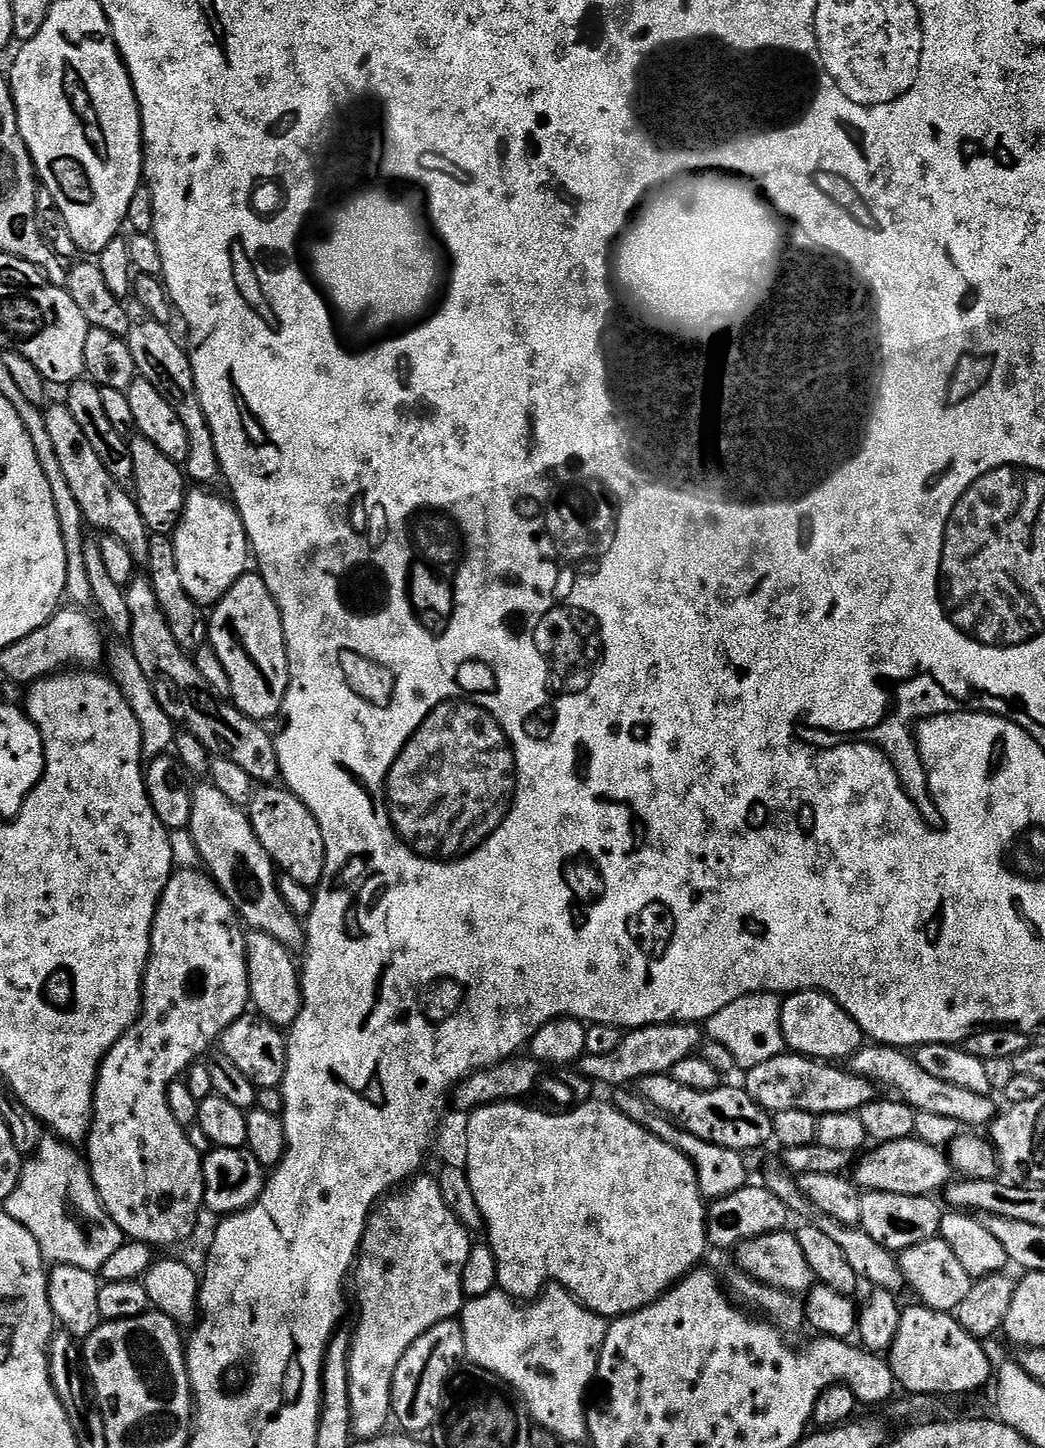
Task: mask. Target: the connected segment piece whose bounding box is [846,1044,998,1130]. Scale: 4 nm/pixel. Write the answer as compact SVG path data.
M887 1044L861 1046L854 1055L848 1057L846 1068L881 1089L889 1088L892 1091L889 1093L895 1094L915 1112L952 1118L968 1130L987 1129L998 1115L998 1107L991 1095L974 1094L974 1090L965 1090L962 1086L954 1086L954 1082L942 1082L942 1078L934 1078L927 1070L922 1070L916 1059L903 1048L893 1048Z

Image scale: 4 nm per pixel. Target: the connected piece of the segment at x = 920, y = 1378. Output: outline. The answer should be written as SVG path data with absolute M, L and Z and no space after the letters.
M915 1306L905 1307L900 1314L898 1334L894 1334L894 1342L886 1353L888 1364L897 1385L905 1388L905 1393L917 1396L960 1396L963 1392L976 1392L984 1383L991 1381L994 1376L994 1363L988 1357L988 1352L981 1341L975 1340L961 1324L956 1321L955 1315L946 1312L936 1312L932 1308Z

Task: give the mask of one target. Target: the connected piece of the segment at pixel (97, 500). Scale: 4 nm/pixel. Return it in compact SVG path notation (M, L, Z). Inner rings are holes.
M67 403L52 404L43 409L46 422L46 434L50 434L50 443L54 445L54 454L58 454L58 463L62 465L62 474L66 478L70 491L78 501L85 521L97 528L97 533L118 538L128 547L130 554L138 562L147 561L150 533L142 514L138 510L133 493L123 492L121 485L102 466L98 453L91 448L86 434L78 427L74 414L70 414Z

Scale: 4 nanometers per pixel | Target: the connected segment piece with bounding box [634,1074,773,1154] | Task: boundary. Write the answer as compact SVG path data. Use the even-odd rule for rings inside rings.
M671 1074L647 1076L636 1081L634 1091L646 1103L658 1112L664 1113L684 1131L710 1142L714 1146L729 1148L741 1154L748 1154L751 1148L760 1148L763 1144L771 1145L773 1113L767 1112L743 1087L727 1088L721 1086L709 1092L689 1090L674 1082Z

